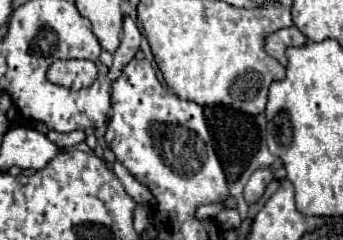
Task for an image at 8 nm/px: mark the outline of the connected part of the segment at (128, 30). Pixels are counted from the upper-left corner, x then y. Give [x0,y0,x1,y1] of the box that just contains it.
[109,16,141,78]

